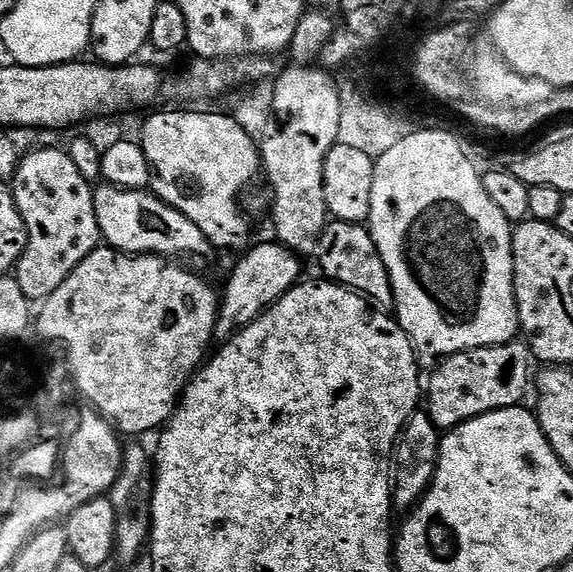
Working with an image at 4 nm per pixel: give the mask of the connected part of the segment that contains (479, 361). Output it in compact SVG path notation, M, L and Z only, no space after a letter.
M522 341L447 355L435 366L438 368L431 373L430 380L425 380L424 410L432 417L439 432L445 433L489 411L517 407L526 395L526 386L532 383L530 363L530 348Z

